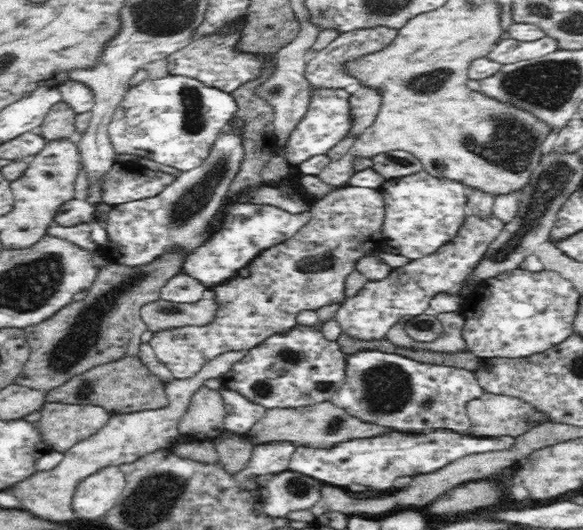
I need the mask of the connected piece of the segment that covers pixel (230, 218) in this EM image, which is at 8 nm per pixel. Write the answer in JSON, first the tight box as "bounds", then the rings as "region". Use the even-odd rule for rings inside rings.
{"bounds":[182,202,311,288],"region":[[[235,202],[225,212],[223,227],[186,256],[182,272],[195,277],[208,288],[222,283],[238,276],[237,271],[245,268],[262,250],[293,238],[303,226],[310,224],[311,218],[309,212],[307,218],[295,218],[293,214],[281,212],[280,208],[273,206]]]}

